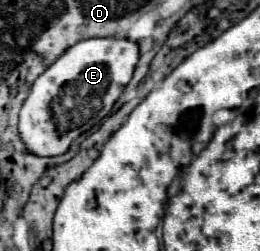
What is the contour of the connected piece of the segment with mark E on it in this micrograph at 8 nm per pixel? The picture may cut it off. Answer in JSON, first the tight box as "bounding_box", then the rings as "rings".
{"bounding_box":[18,39,138,157],"rings":[[[86,39],[72,45],[32,85],[20,109],[18,133],[26,149],[38,157],[56,157],[106,115],[132,79],[138,63],[138,45],[128,39]]]}

